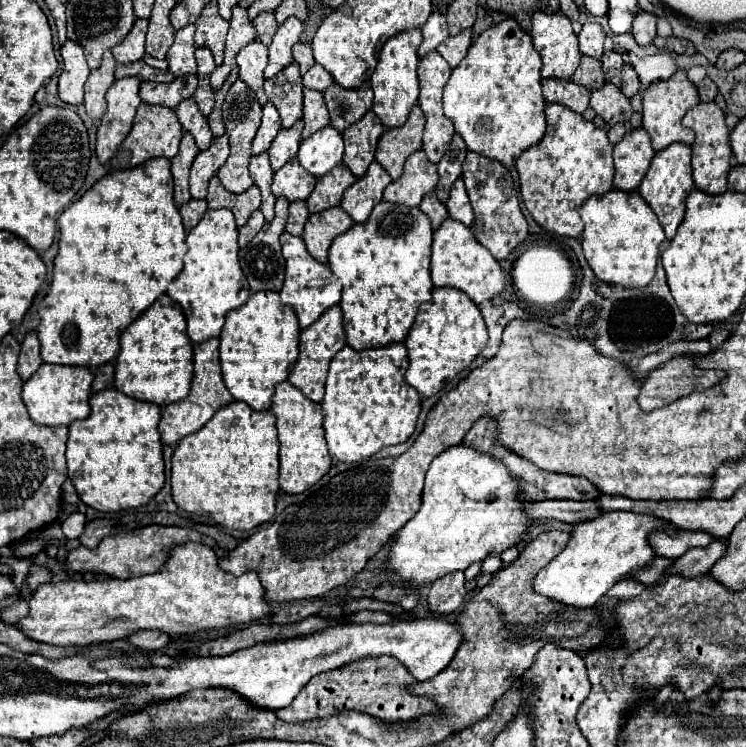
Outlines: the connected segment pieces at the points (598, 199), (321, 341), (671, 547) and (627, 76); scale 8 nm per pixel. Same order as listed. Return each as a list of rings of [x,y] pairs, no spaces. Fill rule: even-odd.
[[[612,189],[604,195],[592,195],[580,207],[580,217],[584,221],[584,257],[600,281],[622,287],[644,287],[652,281],[658,263],[658,247],[666,235],[656,213],[652,213],[638,191],[626,193]]]
[[[336,305],[336,307],[328,309],[326,313],[322,313],[320,319],[314,321],[308,329],[302,329],[302,333],[300,333],[300,355],[298,355],[298,361],[296,361],[288,381],[296,389],[300,389],[308,399],[320,403],[324,397],[324,383],[326,383],[330,359],[344,345],[346,345],[346,335],[344,335],[344,327],[342,327],[342,309]]]
[[[676,529],[672,535],[666,531],[656,531],[650,535],[654,553],[666,559],[676,559],[688,549],[706,547],[712,541],[714,537],[710,533],[698,533],[698,531],[686,531],[686,529]]]
[[[626,63],[626,65],[622,67],[622,93],[630,99],[632,95],[638,93],[638,89],[640,89],[640,79],[638,79],[634,67]]]

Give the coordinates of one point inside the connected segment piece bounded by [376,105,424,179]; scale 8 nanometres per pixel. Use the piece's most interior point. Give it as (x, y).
(396, 144)

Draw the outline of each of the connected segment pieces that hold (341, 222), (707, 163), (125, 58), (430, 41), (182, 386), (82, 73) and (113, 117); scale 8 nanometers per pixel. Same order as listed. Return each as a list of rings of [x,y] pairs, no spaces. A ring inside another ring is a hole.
[[[332,207],[322,213],[310,215],[310,219],[304,227],[304,233],[302,233],[308,253],[316,261],[328,263],[328,249],[330,249],[334,237],[348,231],[352,225],[354,225],[354,221],[342,207]]]
[[[698,103],[696,107],[692,107],[684,119],[682,119],[684,127],[690,127],[696,133],[696,141],[692,145],[692,177],[694,183],[700,191],[708,193],[708,195],[720,195],[726,193],[728,189],[728,171],[730,171],[730,141],[728,141],[728,127],[724,123],[724,111],[716,105],[716,103]]]
[[[136,19],[132,31],[126,35],[126,39],[112,49],[114,59],[118,63],[134,63],[144,57],[144,37],[148,29],[148,19]]]
[[[432,13],[430,19],[426,21],[426,25],[422,27],[422,35],[424,35],[424,41],[418,47],[418,55],[420,57],[424,57],[426,53],[434,51],[442,41],[446,41],[446,37],[448,37],[446,17],[440,15],[440,13]]]
[[[162,295],[122,335],[114,375],[116,389],[132,399],[150,401],[160,407],[180,401],[188,395],[194,375],[192,351],[194,345],[188,339],[186,319],[180,305],[168,295]]]
[[[68,39],[62,45],[62,61],[64,61],[64,71],[58,79],[58,95],[64,103],[78,105],[84,99],[84,83],[90,75],[84,49]]]
[[[138,77],[118,79],[108,89],[106,93],[108,111],[98,127],[98,145],[96,145],[96,155],[100,163],[108,163],[114,157],[120,143],[130,133],[136,109],[142,103],[138,89],[140,89]]]

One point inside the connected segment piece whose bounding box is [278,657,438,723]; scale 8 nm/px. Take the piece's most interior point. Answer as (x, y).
(376, 686)

